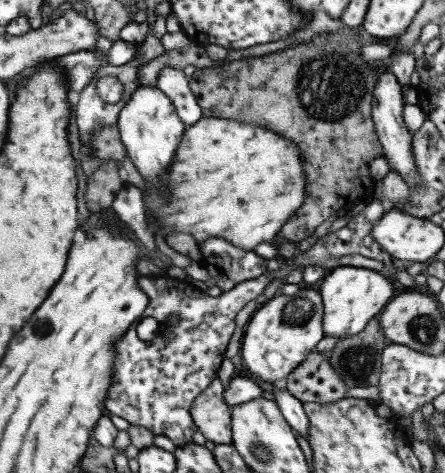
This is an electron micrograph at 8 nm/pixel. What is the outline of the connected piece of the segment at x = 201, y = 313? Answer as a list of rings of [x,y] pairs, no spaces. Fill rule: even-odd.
[[[164,274],[157,277],[138,275],[136,283],[138,288],[148,297],[147,309],[139,318],[151,317],[160,326],[160,333],[151,341],[140,341],[137,338],[135,327],[131,325],[125,335],[115,343],[115,353],[112,355],[111,384],[104,397],[104,409],[109,415],[117,415],[128,421],[128,425],[139,425],[148,429],[153,435],[165,435],[175,447],[183,446],[191,442],[191,435],[196,427],[190,416],[191,402],[200,394],[213,379],[217,378],[221,360],[225,357],[225,351],[229,338],[235,325],[234,318],[239,310],[250,301],[253,302],[268,284],[270,278],[261,276],[246,279],[237,283],[231,289],[222,291],[219,296],[211,297],[206,292],[195,289],[193,285],[175,274]],[[171,314],[177,314],[179,321],[175,325],[167,325],[167,318]],[[173,332],[175,339],[165,343],[163,334]]]

